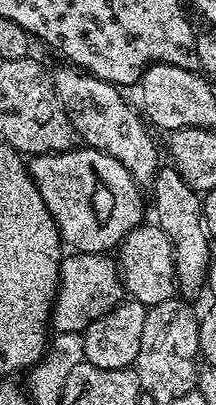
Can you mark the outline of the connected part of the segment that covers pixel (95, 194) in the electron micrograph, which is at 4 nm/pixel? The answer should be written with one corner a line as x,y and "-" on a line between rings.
76,145
70,151
30,156
29,170
31,180
38,185
59,227
60,240
76,252
85,255
114,252
128,233
144,222
140,184
135,182
129,169
125,169
117,157
109,157
109,153

